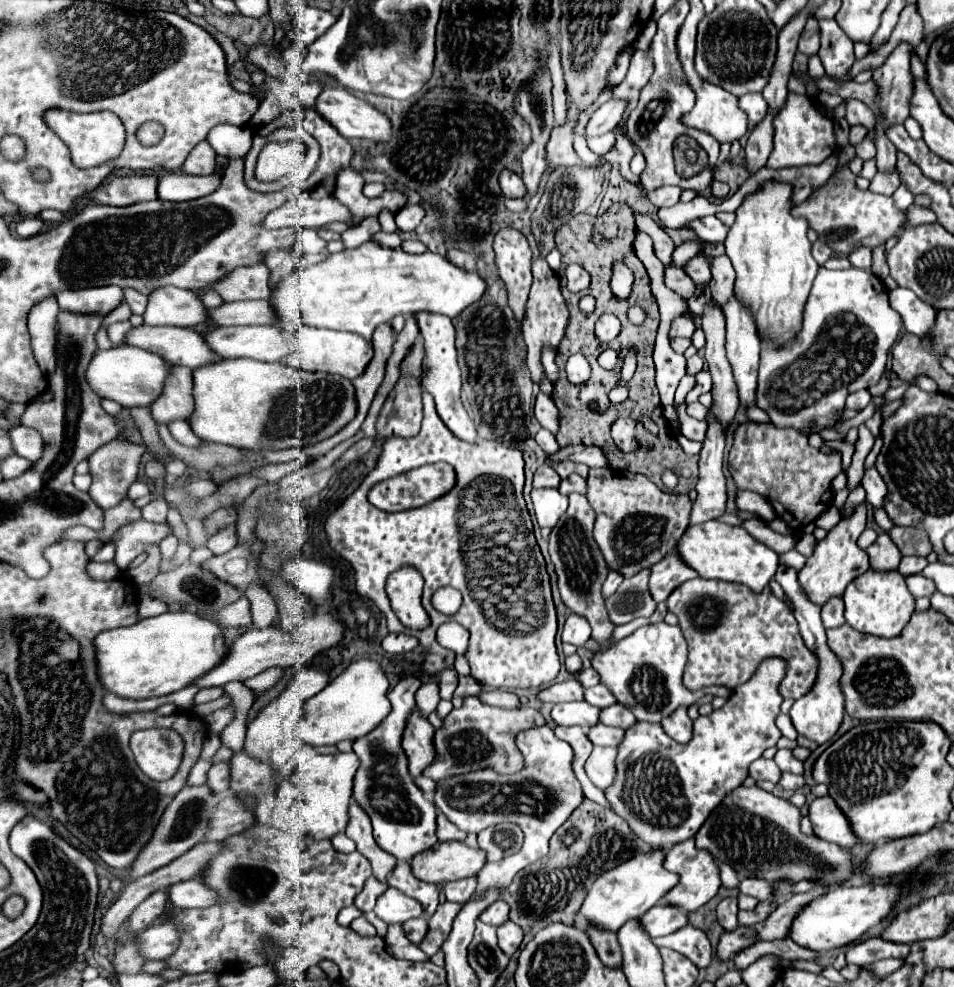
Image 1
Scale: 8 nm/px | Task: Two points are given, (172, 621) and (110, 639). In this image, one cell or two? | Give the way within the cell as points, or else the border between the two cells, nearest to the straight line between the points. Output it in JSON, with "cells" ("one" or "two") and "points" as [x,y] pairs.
{"cells":"one","points":[[141,633]]}

